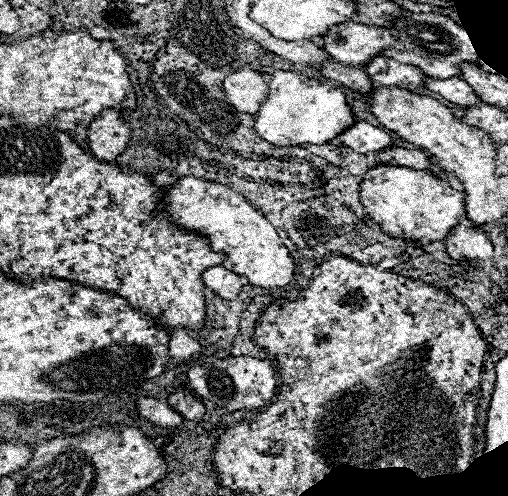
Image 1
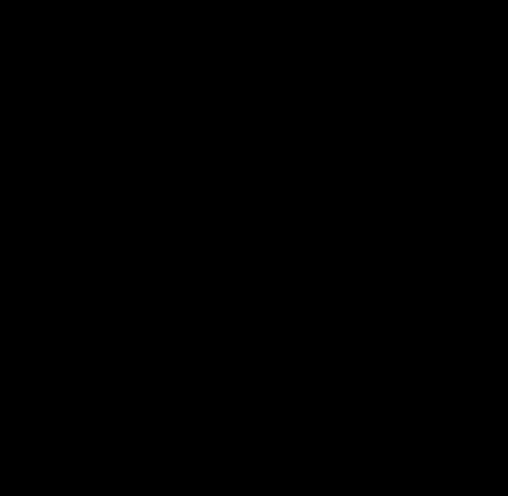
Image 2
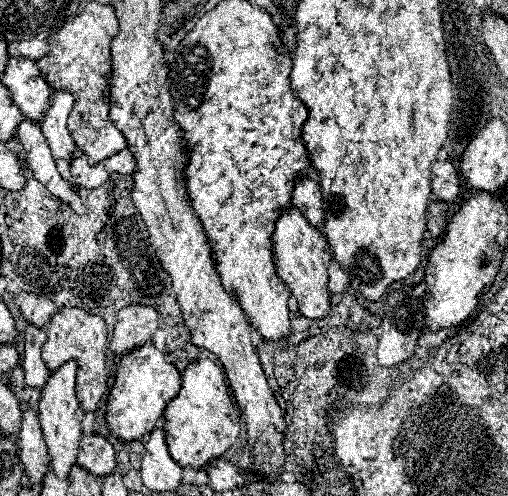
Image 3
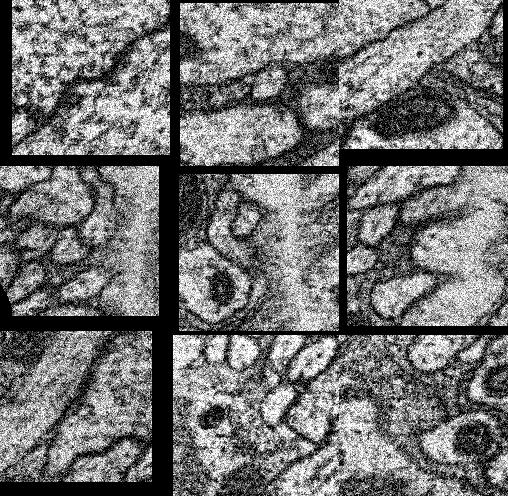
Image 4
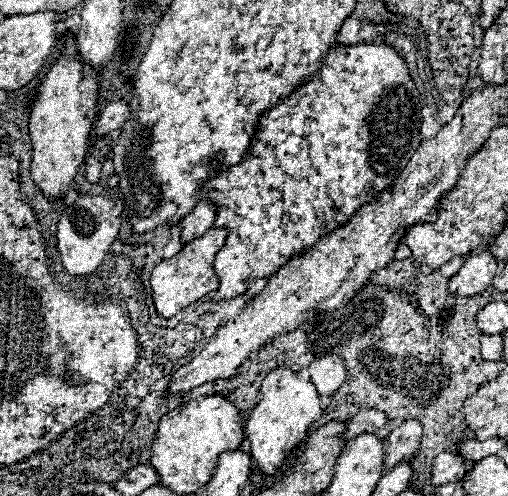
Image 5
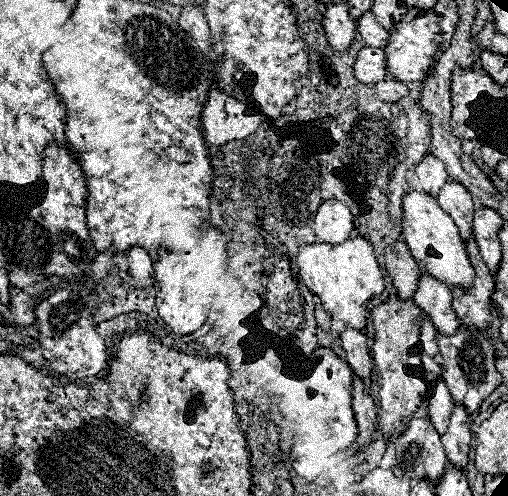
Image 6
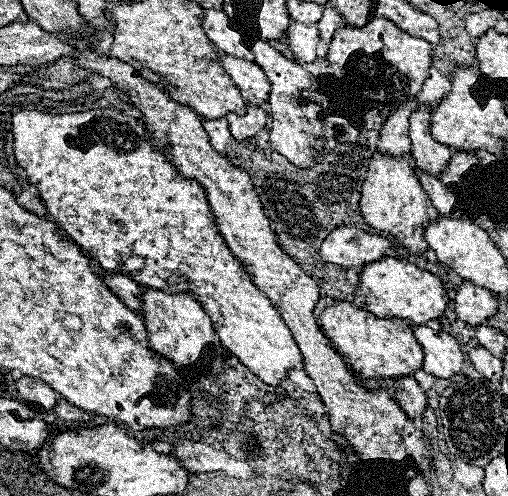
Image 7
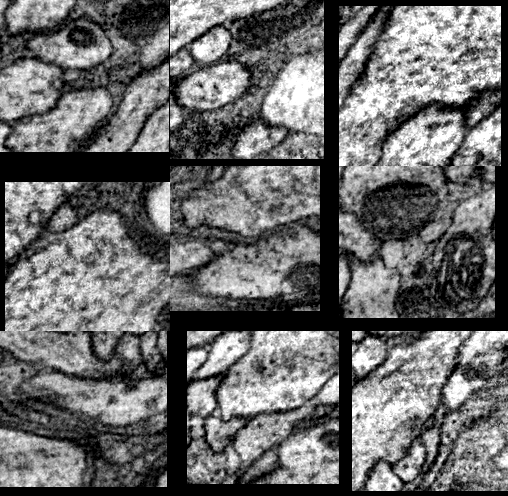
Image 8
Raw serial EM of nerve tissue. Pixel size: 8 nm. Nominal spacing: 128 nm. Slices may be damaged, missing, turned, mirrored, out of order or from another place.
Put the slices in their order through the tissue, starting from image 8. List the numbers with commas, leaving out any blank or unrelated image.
8, 7, 3, 4, 5, 6, 1

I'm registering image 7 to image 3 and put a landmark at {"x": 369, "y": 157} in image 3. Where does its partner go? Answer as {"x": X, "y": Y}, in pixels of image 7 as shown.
{"x": 63, "y": 325}

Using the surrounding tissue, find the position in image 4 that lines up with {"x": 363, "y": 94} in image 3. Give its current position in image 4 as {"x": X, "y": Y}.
{"x": 140, "y": 115}

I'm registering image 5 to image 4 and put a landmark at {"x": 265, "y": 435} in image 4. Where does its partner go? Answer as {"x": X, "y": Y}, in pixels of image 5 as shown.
{"x": 416, "y": 299}

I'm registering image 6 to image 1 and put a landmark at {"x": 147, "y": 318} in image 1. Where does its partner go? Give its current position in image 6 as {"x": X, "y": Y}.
{"x": 74, "y": 231}

